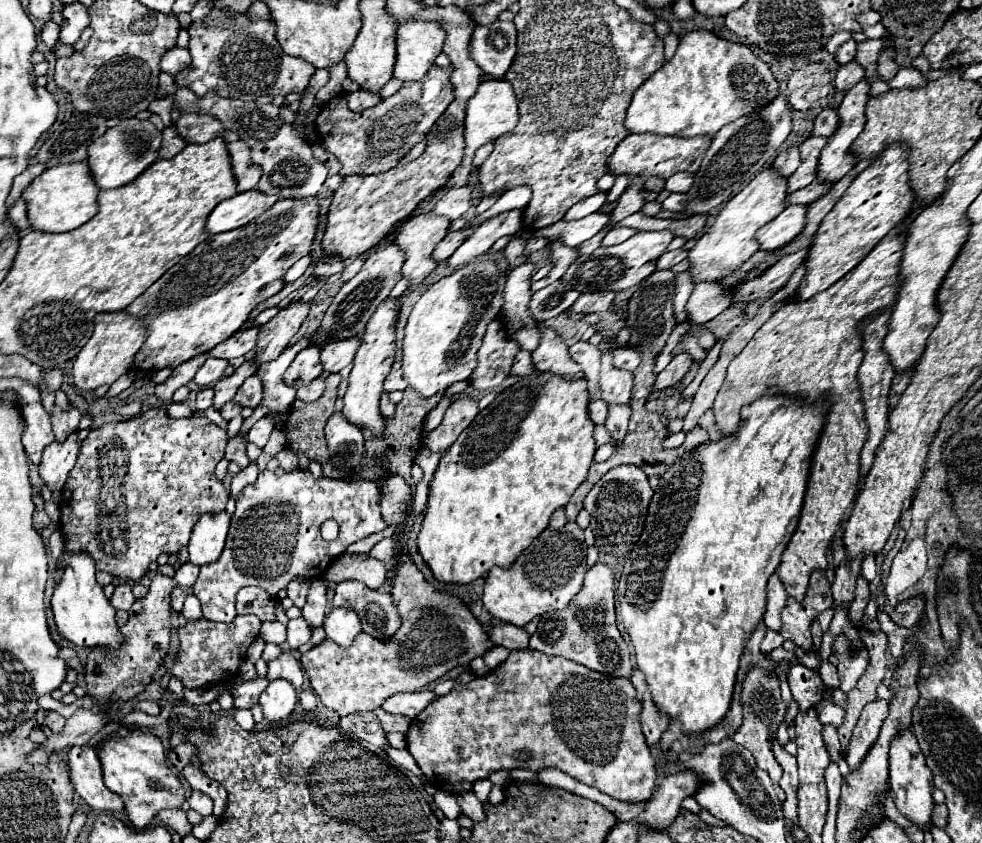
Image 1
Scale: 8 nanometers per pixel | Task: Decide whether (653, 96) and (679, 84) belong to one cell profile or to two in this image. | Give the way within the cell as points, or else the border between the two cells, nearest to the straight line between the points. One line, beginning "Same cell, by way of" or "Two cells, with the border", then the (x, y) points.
Same cell, by way of (664, 91)

